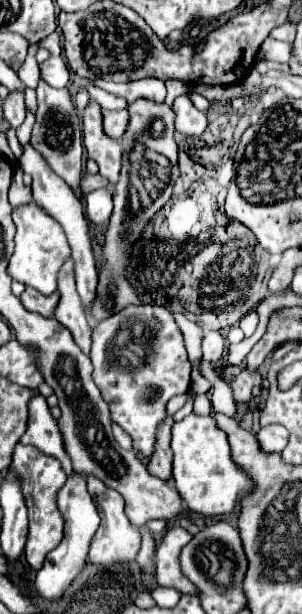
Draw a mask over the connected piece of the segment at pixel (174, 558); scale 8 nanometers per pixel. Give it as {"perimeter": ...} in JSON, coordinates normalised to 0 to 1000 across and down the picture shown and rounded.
{"perimeter":[[[573,857],[533,876],[520,889],[520,951],[553,958],[586,958],[606,967],[659,967],[659,961],[613,941],[593,919],[593,902],[613,886],[639,876],[619,863]]]}

